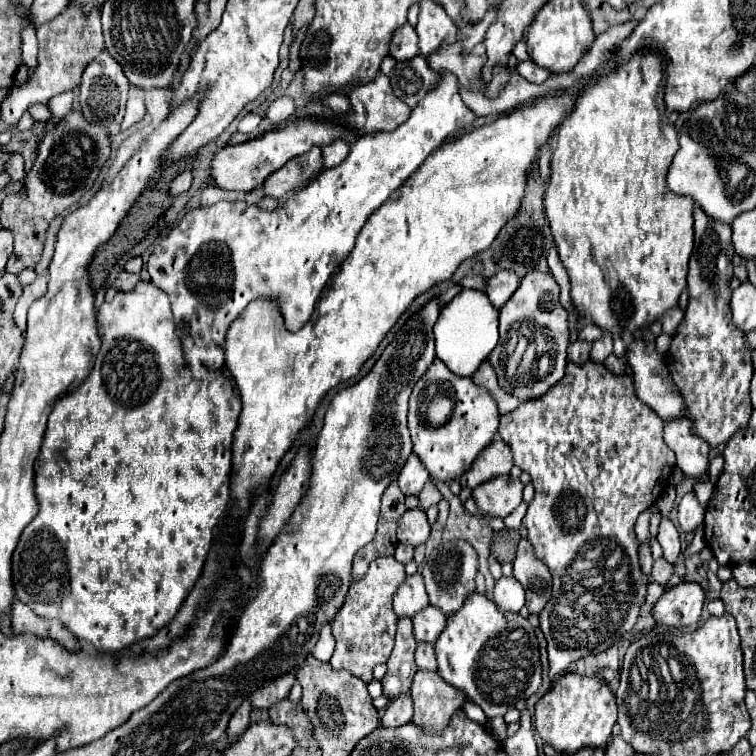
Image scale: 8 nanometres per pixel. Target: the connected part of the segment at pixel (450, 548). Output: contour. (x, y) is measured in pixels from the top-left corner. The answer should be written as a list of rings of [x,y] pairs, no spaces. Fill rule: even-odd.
[[[448,541],[438,545],[424,561],[422,577],[426,583],[426,591],[430,597],[430,605],[438,607],[442,613],[450,615],[460,609],[464,599],[476,589],[474,577],[478,571],[478,555],[474,553],[474,547],[466,541]]]

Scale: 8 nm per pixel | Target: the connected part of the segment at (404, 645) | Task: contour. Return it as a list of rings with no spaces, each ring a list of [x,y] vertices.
[[[400,617],[396,627],[396,645],[392,655],[388,657],[388,671],[382,679],[382,689],[388,699],[396,699],[398,695],[410,691],[412,677],[418,669],[414,665],[414,651],[416,651],[416,639],[412,633],[412,619]]]

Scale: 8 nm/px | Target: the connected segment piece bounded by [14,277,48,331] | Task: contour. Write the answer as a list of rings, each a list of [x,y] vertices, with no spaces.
[[[38,277],[32,285],[24,287],[24,293],[22,293],[22,297],[16,305],[16,313],[14,313],[14,321],[16,321],[18,327],[22,327],[22,331],[26,331],[26,313],[28,313],[30,305],[46,293],[46,285],[48,285],[48,279]]]

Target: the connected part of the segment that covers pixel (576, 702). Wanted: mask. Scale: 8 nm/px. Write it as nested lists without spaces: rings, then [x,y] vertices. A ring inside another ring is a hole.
[[[566,673],[552,683],[550,691],[536,703],[534,725],[538,735],[558,753],[574,755],[580,747],[606,747],[616,723],[616,701],[608,683],[598,677]]]

